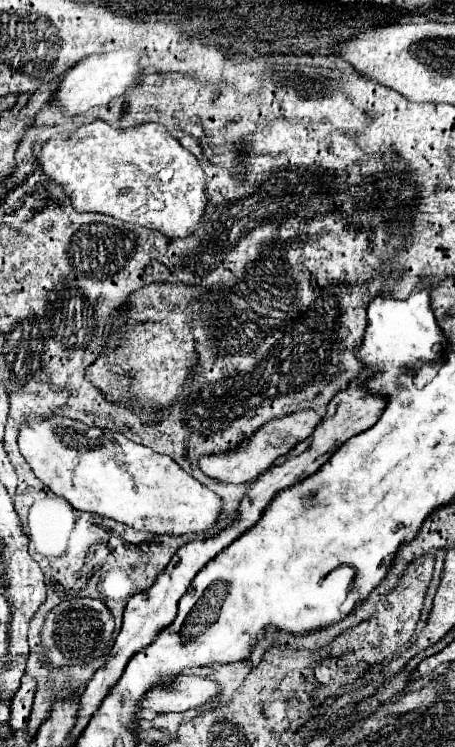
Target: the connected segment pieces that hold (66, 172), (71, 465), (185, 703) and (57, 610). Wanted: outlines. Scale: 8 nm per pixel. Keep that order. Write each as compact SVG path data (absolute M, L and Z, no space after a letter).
M96 119L92 121L90 125L82 125L72 137L64 139L64 137L56 137L52 141L48 141L44 147L42 147L42 155L40 155L40 165L46 173L48 179L60 183L64 187L64 191L68 193L70 201L72 201L72 207L76 211L92 211L92 213L104 213L104 215L112 215L116 219L122 219L122 221L128 221L128 223L136 223L136 225L142 225L142 227L148 227L148 229L156 229L156 231L162 231L164 235L168 237L186 237L188 233L196 231L198 229L198 223L200 223L200 217L206 209L206 195L204 195L204 187L206 187L206 175L198 163L198 159L186 151L176 139L170 137L168 129L160 123L144 123L144 125L138 125L138 127L132 127L132 129L126 129L126 131L116 131L112 129L108 123Z
M46 417L40 421L30 419L30 423L22 425L20 429L18 445L36 477L78 511L92 511L102 517L110 517L136 531L168 535L208 531L220 515L222 501L218 499L218 495L198 483L192 475L188 475L174 459L160 455L150 447L138 445L118 431L86 427L84 423L68 417Z
M180 675L174 679L174 687L154 687L154 691L142 699L142 709L156 713L186 711L208 703L216 695L220 695L218 685L210 679L198 675Z
M82 597L66 599L50 611L44 623L42 641L44 647L48 649L46 659L52 667L90 663L110 651L112 631L114 631L114 617L100 599L82 599Z

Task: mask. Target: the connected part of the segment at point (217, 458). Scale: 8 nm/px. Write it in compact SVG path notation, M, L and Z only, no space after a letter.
M296 411L294 415L284 415L282 419L264 423L260 429L256 429L256 433L252 433L252 437L244 439L236 449L230 449L226 453L218 453L218 455L204 455L202 459L198 459L198 465L204 475L208 475L216 481L234 483L234 485L250 483L260 473L264 473L278 457L286 455L294 445L308 439L312 435L312 431L316 429L318 421L320 421L320 417L316 411Z

